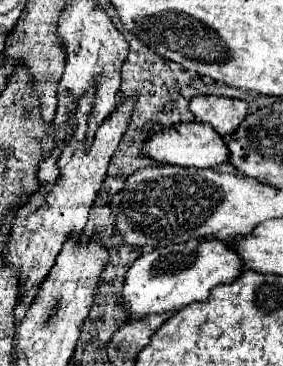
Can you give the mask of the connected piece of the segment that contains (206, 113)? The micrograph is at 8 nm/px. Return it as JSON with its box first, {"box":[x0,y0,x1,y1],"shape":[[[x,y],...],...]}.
{"box":[190,96,248,136],"shape":[[[198,96],[190,102],[192,114],[210,126],[222,136],[236,132],[238,124],[248,116],[248,104],[242,100],[222,98],[222,96]]]}

